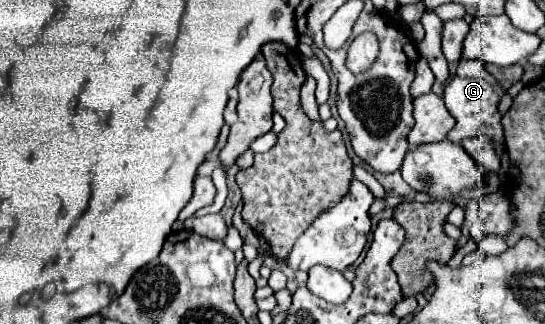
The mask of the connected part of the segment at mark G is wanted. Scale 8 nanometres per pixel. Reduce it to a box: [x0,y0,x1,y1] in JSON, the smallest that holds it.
[443,59,503,143]

